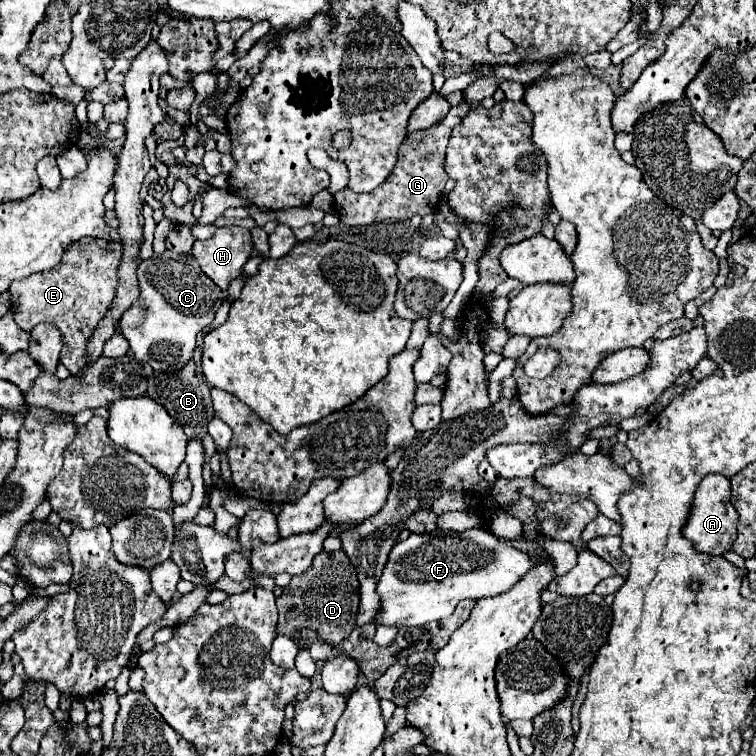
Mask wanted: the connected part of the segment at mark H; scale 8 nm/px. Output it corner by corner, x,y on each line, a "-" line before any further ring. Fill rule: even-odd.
223,226
207,240
193,244
193,258
199,268
221,288
227,290
229,282
241,274
243,264
253,250
251,232
241,226

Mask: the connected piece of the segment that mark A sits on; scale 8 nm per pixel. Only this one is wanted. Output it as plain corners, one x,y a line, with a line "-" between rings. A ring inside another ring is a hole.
719,474
705,476
703,482
697,486
689,518
687,518
685,526
683,526
683,536
687,540
691,540
695,550
701,552
701,554
721,556
735,542
735,536
737,536
737,512
735,512
735,508
731,508
731,502
729,502
729,496
731,496
729,486
731,486
729,478
719,476

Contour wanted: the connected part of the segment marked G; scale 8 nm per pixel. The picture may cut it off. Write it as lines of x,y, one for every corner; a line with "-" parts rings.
461,102
451,108
447,118
435,124
435,128
427,128
427,132
415,132
415,136
407,136
399,148
397,162
389,178
369,194
355,194
349,188
337,192
333,196
333,206
341,216
343,226
363,226
381,220
409,220
411,216
427,216
437,210
441,192
447,184
447,174
443,168
445,148
451,138
451,130
467,116
469,104

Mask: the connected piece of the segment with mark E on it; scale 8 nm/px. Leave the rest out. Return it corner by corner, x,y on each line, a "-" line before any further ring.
99,238
79,240
71,244
71,248
63,254
63,260
55,268
15,280
9,288
13,300
13,316
21,330
31,332
33,326
41,322
49,322
59,328
63,336
61,364
71,374
79,374
87,366
87,344
117,292
117,270
121,256
121,242
105,242

